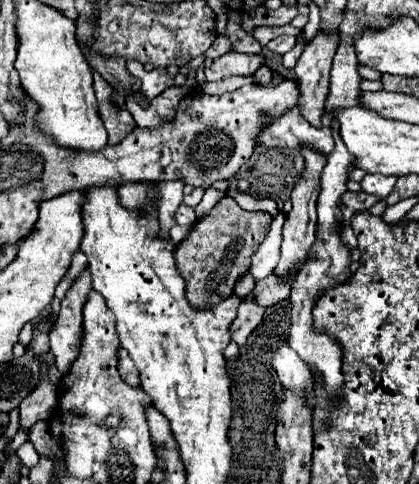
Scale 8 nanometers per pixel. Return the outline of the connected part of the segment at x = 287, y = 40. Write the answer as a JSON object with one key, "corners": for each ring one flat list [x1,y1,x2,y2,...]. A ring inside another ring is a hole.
{"corners":[[278,36,278,38,270,40,266,44,266,48,270,52,274,52,274,54,286,54,286,52,290,52,294,48,294,44,296,44,296,38,294,36]]}

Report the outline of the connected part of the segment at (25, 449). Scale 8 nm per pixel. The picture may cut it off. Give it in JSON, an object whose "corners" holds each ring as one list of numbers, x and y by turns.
{"corners":[[30,440,22,444,16,451,16,454,20,458,22,466,31,468,34,467,39,461,39,455,36,450,34,450,34,446]]}

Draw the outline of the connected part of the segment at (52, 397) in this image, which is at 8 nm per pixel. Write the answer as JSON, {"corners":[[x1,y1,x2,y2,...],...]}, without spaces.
{"corners":[[42,362,42,384,20,404,20,430,24,430,26,434,30,432,30,428,38,422,38,420,46,420,58,404,58,394,56,394,56,386,52,386,48,382,48,368]]}

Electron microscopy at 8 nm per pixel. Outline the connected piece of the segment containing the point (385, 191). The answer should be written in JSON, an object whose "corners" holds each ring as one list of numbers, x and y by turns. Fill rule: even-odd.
{"corners":[[368,174,360,182,360,186,366,194,374,194,380,200,384,200,384,196,388,196,392,192,394,184,396,184,396,176,368,176]]}

